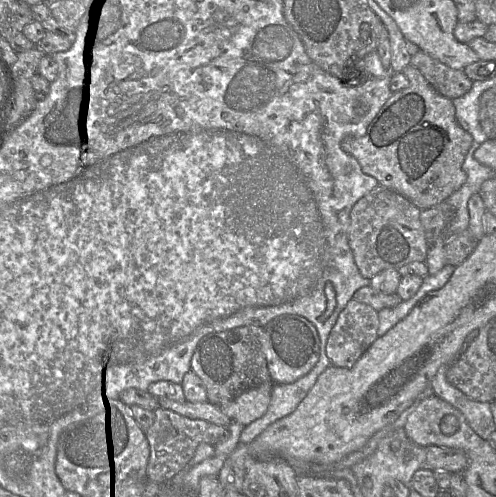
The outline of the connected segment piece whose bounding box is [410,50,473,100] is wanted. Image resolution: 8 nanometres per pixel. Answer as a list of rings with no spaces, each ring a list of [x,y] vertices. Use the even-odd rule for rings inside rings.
[[[419,50],[411,57],[410,64],[417,68],[429,84],[442,96],[451,100],[463,96],[472,87],[464,70],[455,70]]]

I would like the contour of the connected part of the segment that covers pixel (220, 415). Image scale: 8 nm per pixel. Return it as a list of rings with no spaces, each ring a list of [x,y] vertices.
[[[156,398],[160,407],[172,410],[192,419],[202,419],[228,427],[232,421],[219,406],[206,402],[174,401],[167,398]]]

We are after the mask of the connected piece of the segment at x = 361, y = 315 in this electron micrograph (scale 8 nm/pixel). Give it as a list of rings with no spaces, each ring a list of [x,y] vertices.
[[[351,299],[338,316],[326,344],[331,365],[351,368],[378,337],[378,312]]]

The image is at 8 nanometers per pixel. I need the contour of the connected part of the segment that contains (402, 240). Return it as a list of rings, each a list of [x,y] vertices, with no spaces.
[[[380,184],[354,204],[350,212],[349,244],[363,277],[370,280],[386,269],[398,270],[411,262],[425,262],[428,242],[420,212],[406,197]]]

